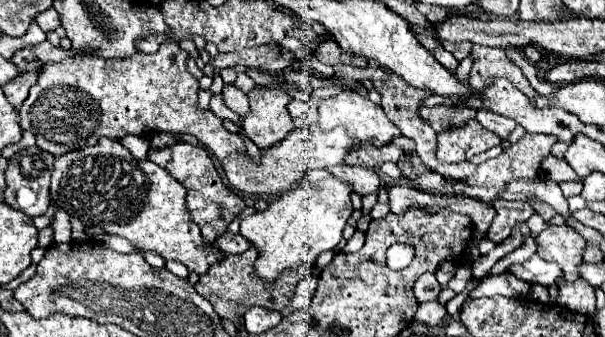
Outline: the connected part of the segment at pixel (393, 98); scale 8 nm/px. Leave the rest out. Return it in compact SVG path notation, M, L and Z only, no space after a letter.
M387 70L389 78L387 80L373 80L373 86L375 90L381 94L381 108L385 110L387 118L397 124L397 128L401 130L401 134L405 138L411 138L417 146L415 146L415 152L417 156L437 174L441 176L449 176L449 178L455 178L455 180L461 180L461 178L467 178L473 170L475 170L475 164L471 162L457 162L457 164L443 164L439 160L435 160L435 130L423 122L423 118L419 116L419 106L425 98L429 98L433 92L429 88L415 88L411 84L407 84L403 78L399 78L395 72Z

